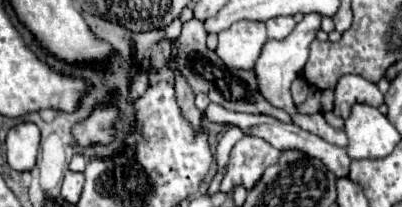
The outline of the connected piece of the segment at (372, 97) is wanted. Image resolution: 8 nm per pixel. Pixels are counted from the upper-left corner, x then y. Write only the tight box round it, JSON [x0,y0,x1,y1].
[333,74,383,120]

